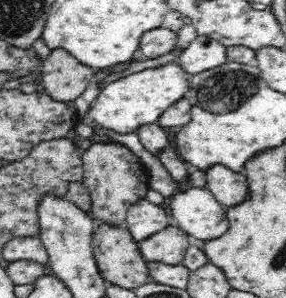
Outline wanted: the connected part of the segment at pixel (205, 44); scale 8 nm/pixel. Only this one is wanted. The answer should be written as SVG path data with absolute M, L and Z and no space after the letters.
M198 36L174 59L186 73L196 75L229 61L226 46L208 36Z

